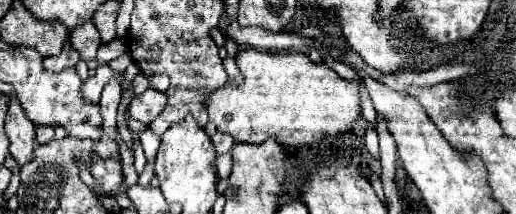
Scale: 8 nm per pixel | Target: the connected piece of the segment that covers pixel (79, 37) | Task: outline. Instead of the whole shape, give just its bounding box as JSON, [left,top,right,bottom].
[70,22,100,68]

